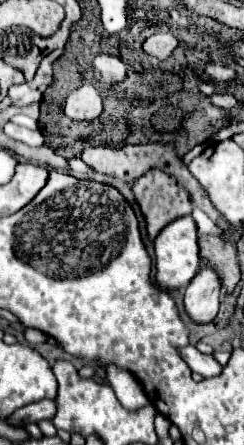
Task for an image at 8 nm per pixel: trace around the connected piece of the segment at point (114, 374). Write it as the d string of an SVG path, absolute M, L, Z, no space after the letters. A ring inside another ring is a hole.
M110 362L108 368L106 368L106 378L108 378L110 386L114 388L118 400L124 404L124 408L138 410L140 406L150 402L142 384L128 370Z

